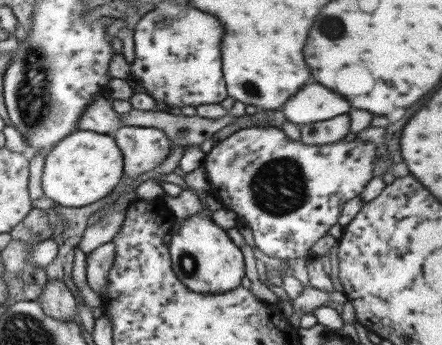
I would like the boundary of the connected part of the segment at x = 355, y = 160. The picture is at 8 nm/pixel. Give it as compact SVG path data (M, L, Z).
M250 126L214 144L204 157L203 166L211 184L210 193L221 200L223 208L236 213L240 225L252 229L256 247L260 251L270 257L279 257L283 263L296 257L306 257L311 247L323 235L327 235L333 225L337 225L343 205L360 196L365 185L373 179L373 171L381 162L375 153L377 147L372 142L359 138L309 145L289 139L282 128Z

